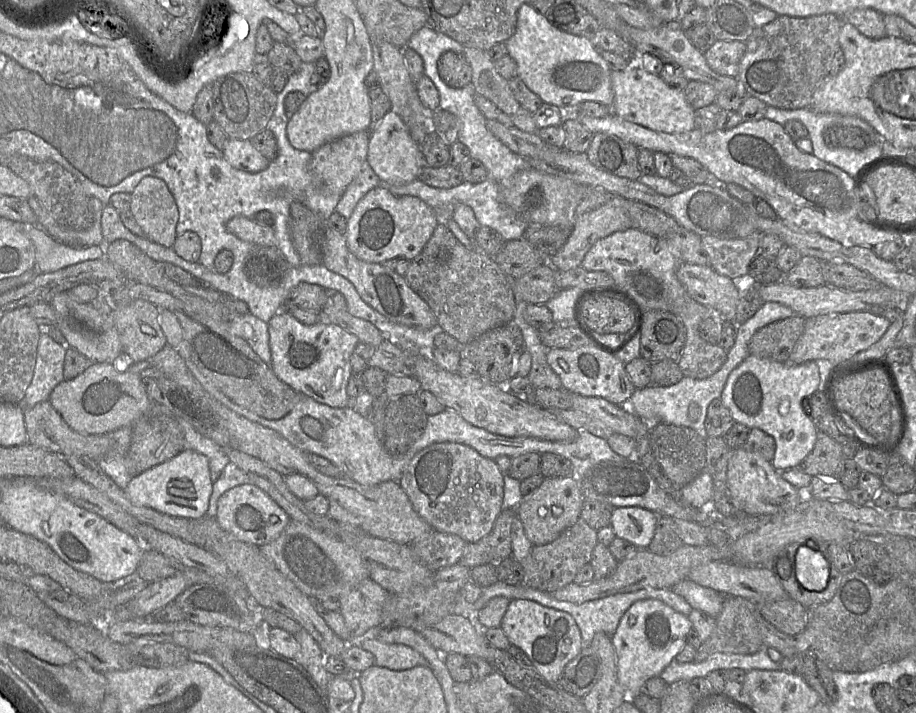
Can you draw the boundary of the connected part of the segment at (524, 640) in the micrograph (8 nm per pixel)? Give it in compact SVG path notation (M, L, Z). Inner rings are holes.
M527 599L509 602L500 628L511 645L522 649L531 660L535 670L548 682L558 683L567 665L583 649L580 629L567 612L541 605Z

